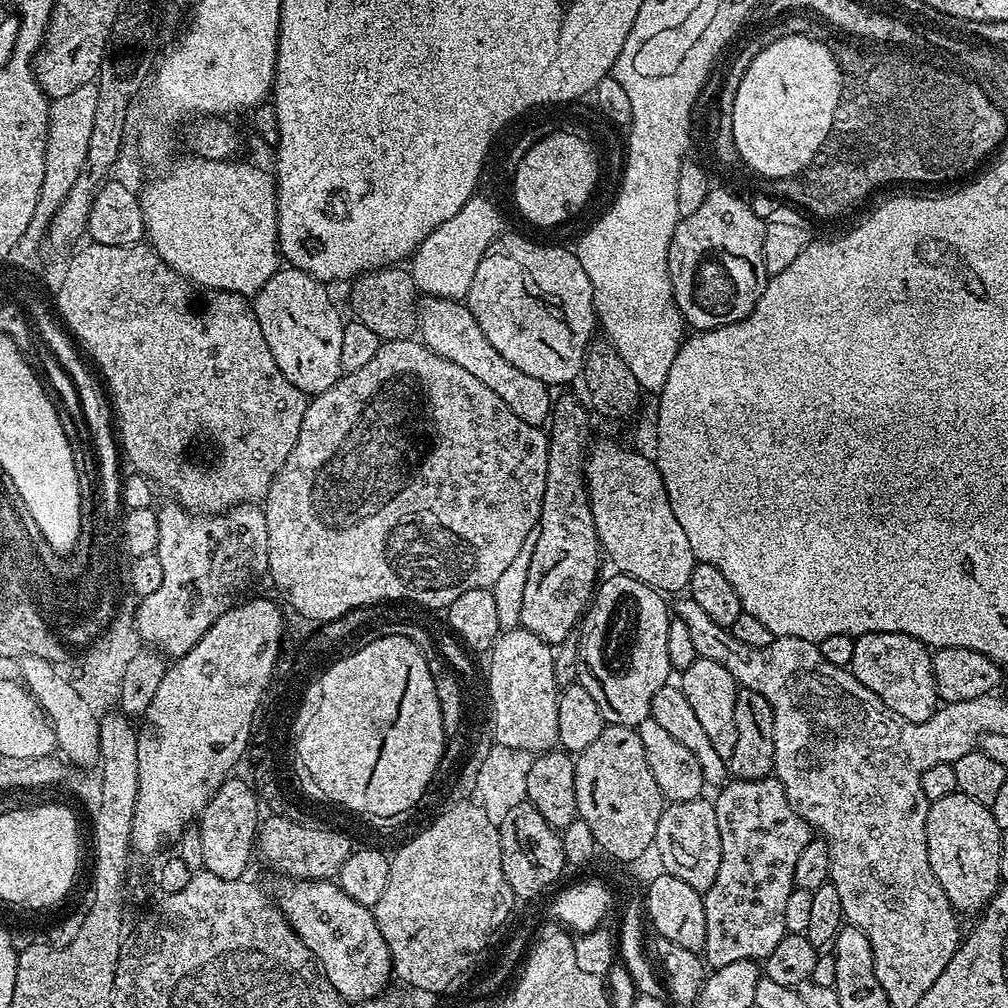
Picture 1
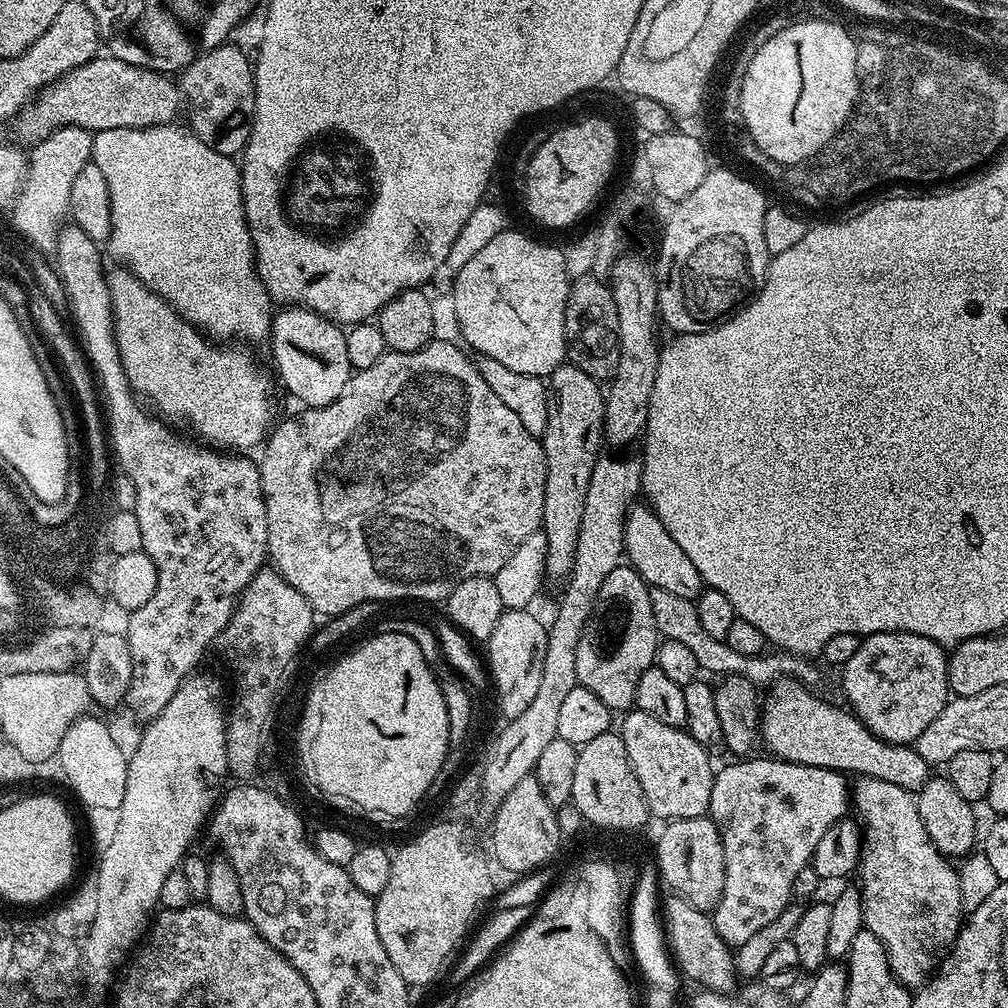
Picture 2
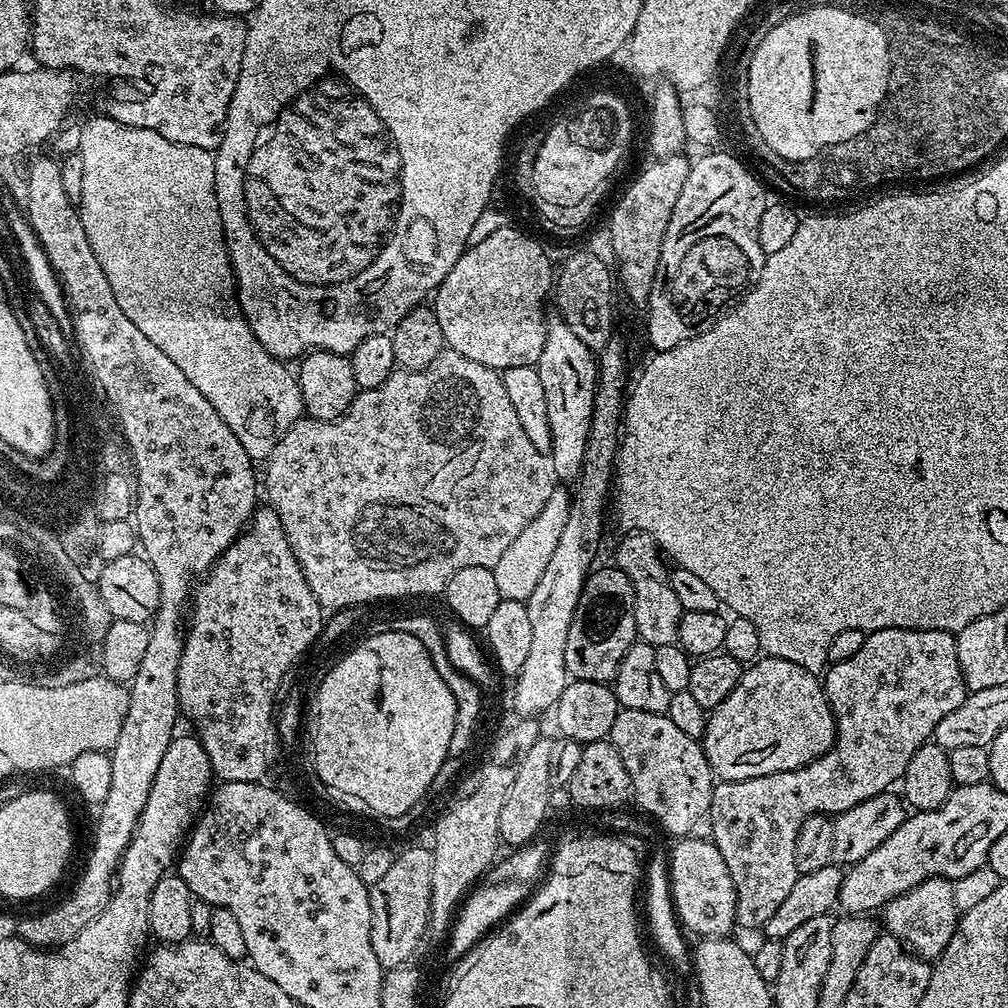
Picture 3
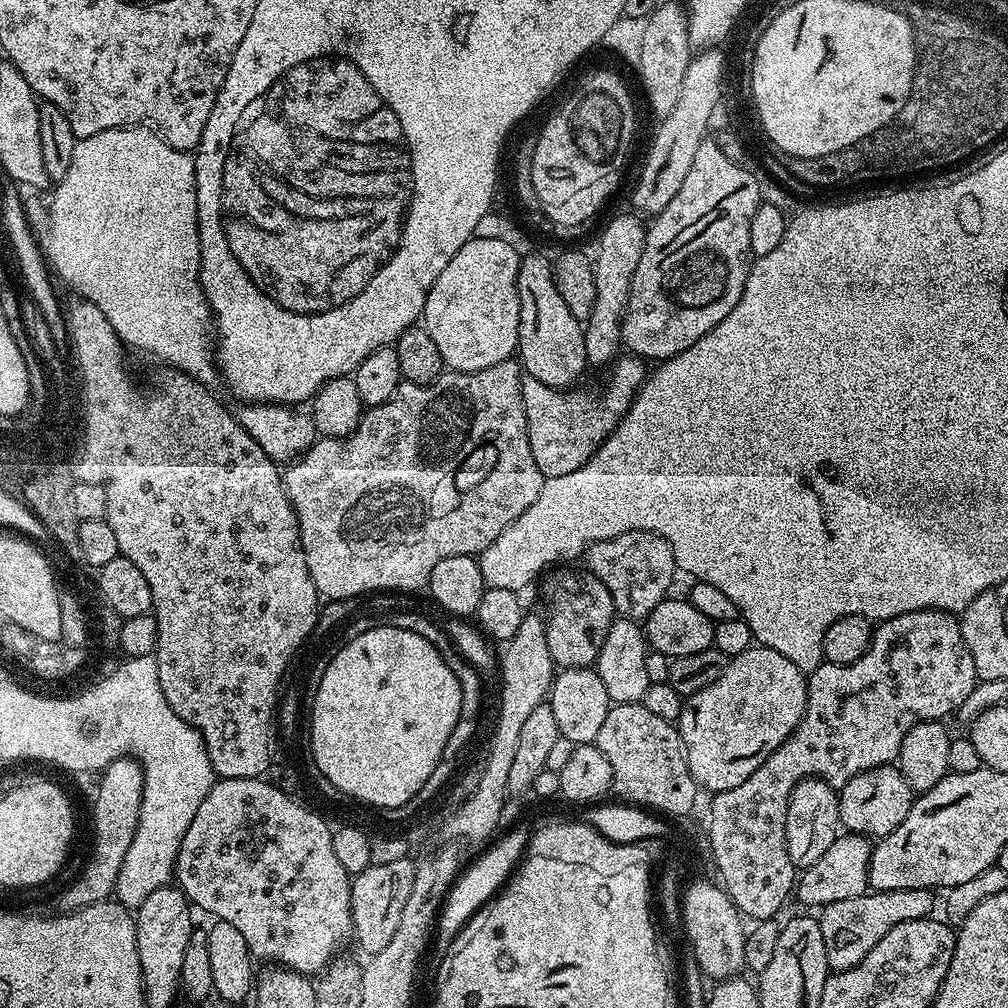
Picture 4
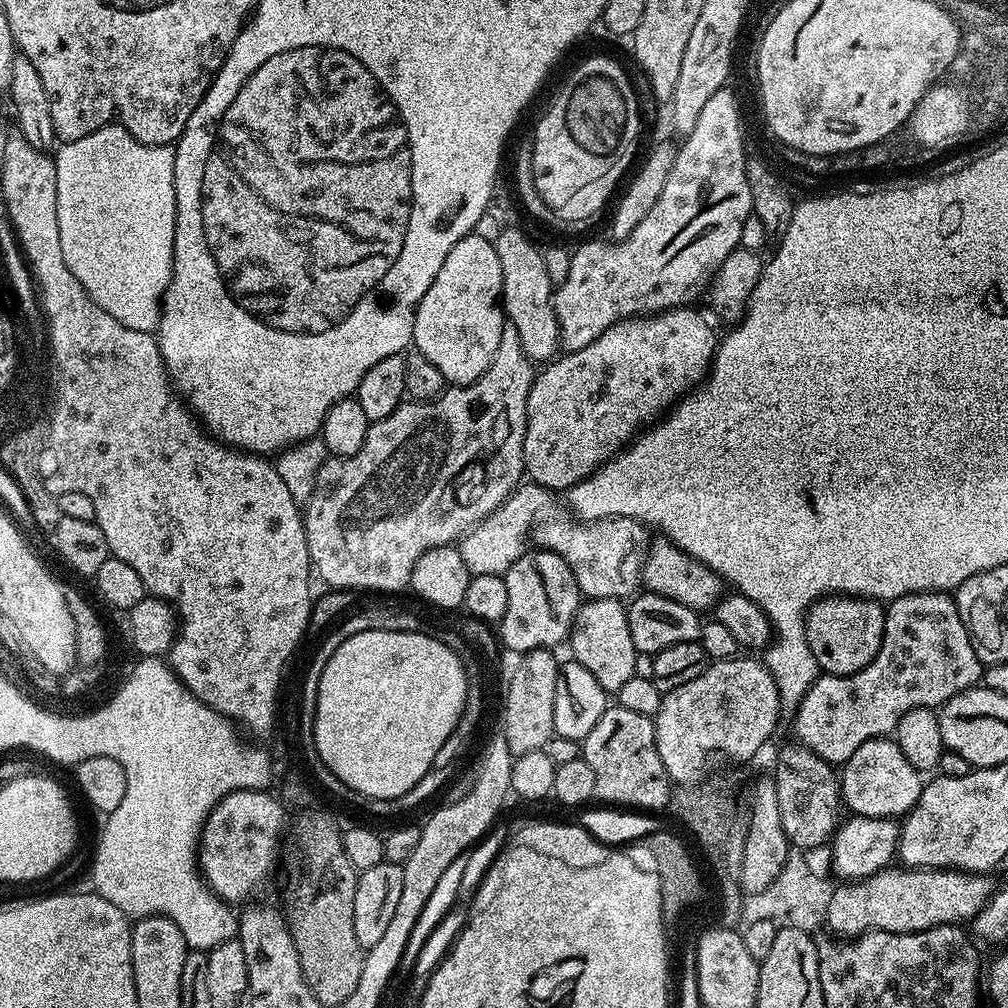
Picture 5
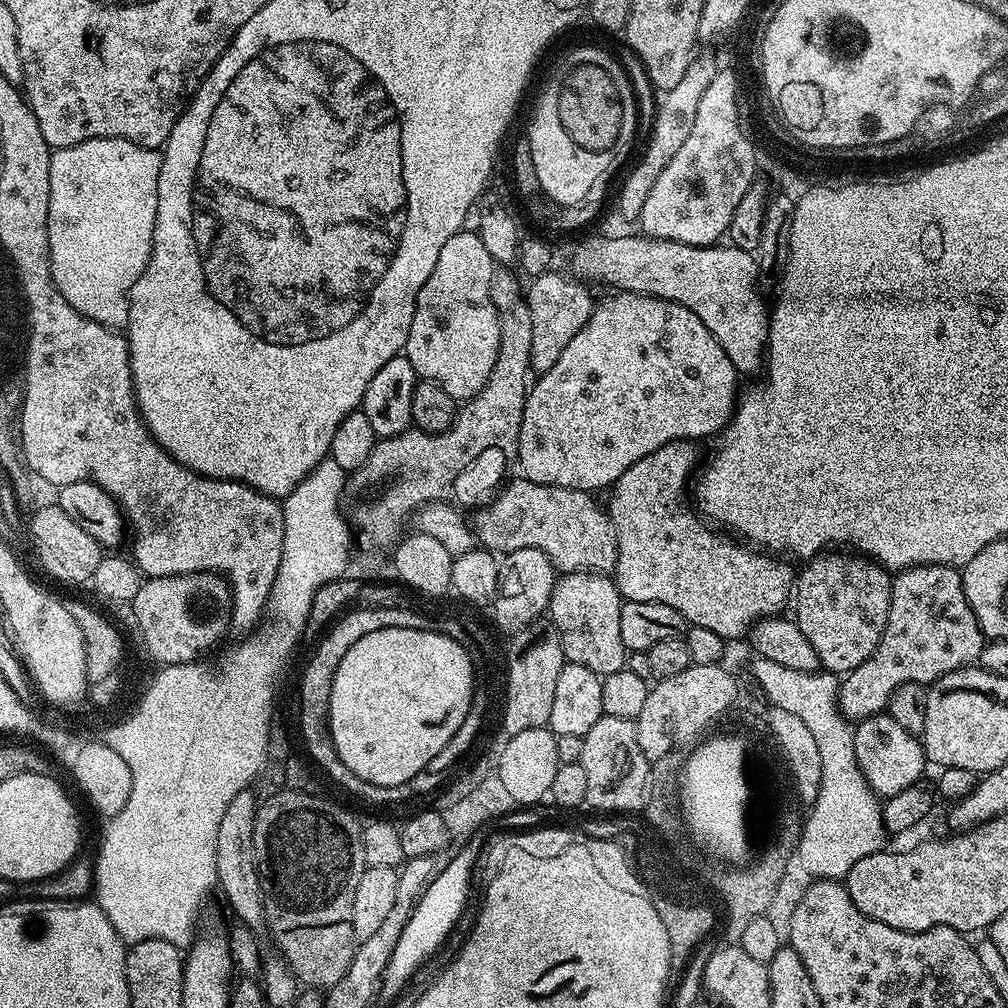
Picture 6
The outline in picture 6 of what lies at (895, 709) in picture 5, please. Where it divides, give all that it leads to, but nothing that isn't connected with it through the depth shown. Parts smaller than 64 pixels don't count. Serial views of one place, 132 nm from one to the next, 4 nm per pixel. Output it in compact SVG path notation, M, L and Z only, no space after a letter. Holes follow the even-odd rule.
M918 564L914 568L897 571L892 581L888 621L874 654L870 654L862 666L841 679L838 701L841 717L859 722L867 716L881 715L887 709L888 700L895 688L903 684L927 686L954 670L975 665L985 643L984 631L974 618L974 610L970 610L970 602L966 602L962 575L955 567L947 564Z

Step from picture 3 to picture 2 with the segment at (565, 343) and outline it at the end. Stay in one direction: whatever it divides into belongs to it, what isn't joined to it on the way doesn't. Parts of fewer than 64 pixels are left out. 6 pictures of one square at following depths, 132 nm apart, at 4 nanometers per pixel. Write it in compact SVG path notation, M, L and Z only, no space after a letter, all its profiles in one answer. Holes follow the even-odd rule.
M565 362L550 377L548 421L542 437L546 454L546 490L544 491L544 518L542 531L546 538L545 577L563 581L572 571L574 552L578 546L578 526L582 526L582 506L586 506L586 490L590 490L590 474L594 474L594 462L598 458L604 439L604 398L601 385L590 374L582 374L578 366Z

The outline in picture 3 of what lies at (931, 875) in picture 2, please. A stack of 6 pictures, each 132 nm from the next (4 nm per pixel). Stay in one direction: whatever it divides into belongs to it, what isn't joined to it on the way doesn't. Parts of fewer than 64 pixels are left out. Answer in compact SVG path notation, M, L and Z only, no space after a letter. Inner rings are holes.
M932 876L926 882L906 890L901 896L888 901L882 909L887 935L898 937L905 948L917 956L932 962L946 950L958 919L958 909L954 902L954 883L943 876Z

